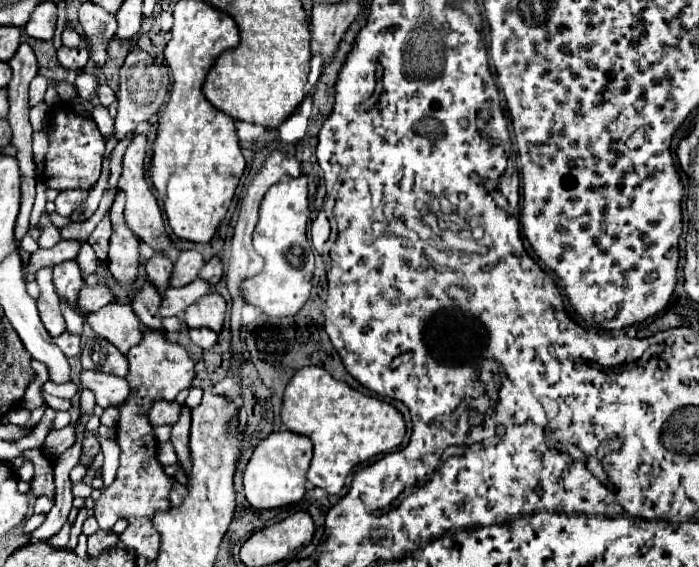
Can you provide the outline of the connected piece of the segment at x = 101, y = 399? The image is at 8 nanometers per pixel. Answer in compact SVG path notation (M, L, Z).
M82 371L80 373L80 381L84 389L90 389L96 397L96 403L100 407L112 407L118 405L122 401L126 401L130 387L128 381L118 377L118 375L110 375L110 373L100 373L100 371Z

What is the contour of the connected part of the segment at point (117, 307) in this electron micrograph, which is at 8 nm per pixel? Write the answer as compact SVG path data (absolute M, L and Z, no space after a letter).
M112 303L96 313L84 315L84 319L96 335L108 339L124 355L142 341L142 325L130 305Z

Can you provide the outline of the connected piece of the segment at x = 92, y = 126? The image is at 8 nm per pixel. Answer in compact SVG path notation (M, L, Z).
M62 107L50 121L50 147L46 155L44 179L48 187L64 189L92 189L100 177L100 163L104 153L104 141L96 123L88 117L76 115L70 107Z

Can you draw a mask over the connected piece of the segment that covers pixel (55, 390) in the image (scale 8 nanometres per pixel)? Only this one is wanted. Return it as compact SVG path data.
M48 380L42 387L41 393L48 393L50 395L58 395L58 397L65 397L66 399L72 399L76 395L76 385L70 381L70 383L55 384L51 380Z

